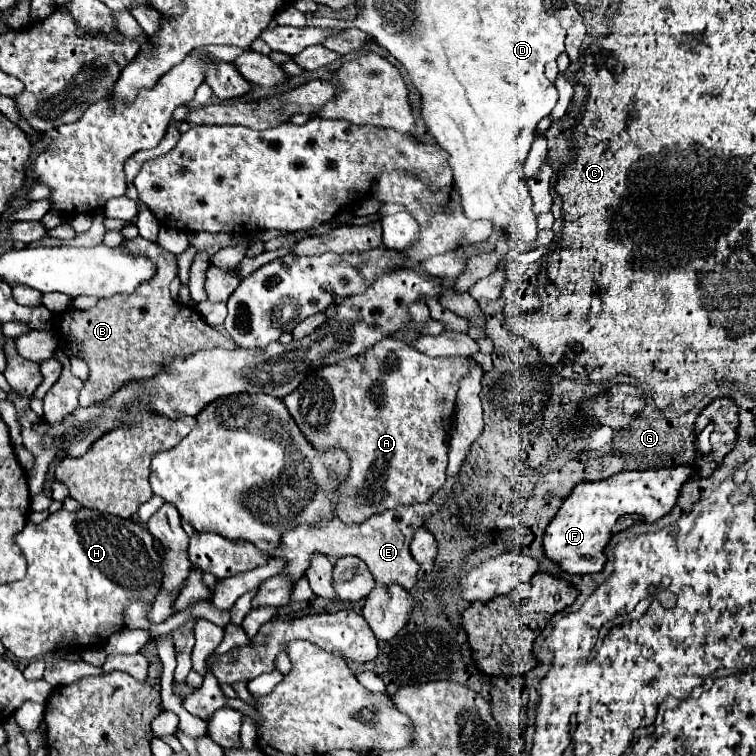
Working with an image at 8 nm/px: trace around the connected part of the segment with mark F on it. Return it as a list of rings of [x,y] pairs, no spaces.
[[[671,467],[671,469],[647,469],[627,471],[613,475],[611,479],[597,483],[581,483],[573,489],[559,515],[551,521],[545,531],[543,547],[545,555],[553,559],[567,573],[601,573],[605,567],[605,547],[615,535],[645,521],[657,521],[671,513],[677,505],[681,487],[695,477],[695,467]]]

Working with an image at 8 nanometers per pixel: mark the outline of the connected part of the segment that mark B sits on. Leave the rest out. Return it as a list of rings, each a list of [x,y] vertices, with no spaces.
[[[143,237],[123,243],[137,255],[147,255],[157,263],[157,273],[151,283],[143,283],[139,291],[131,295],[115,295],[99,299],[89,311],[69,311],[65,317],[65,337],[77,339],[83,347],[83,361],[91,369],[91,379],[85,381],[79,405],[89,407],[93,403],[109,399],[121,385],[133,379],[149,379],[161,373],[173,359],[183,359],[201,349],[235,349],[229,337],[207,325],[195,309],[179,305],[169,295],[169,283],[177,277],[177,255],[165,251],[161,245]]]

